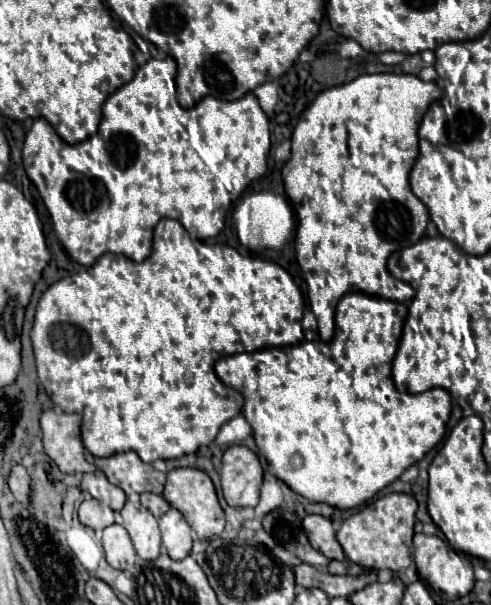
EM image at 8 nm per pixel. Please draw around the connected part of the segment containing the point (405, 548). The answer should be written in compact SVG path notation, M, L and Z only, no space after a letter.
M391 493L369 503L359 513L345 519L341 523L341 529L337 531L337 539L347 559L365 569L391 569L391 571L407 569L413 561L411 547L417 508L418 503L413 495Z

